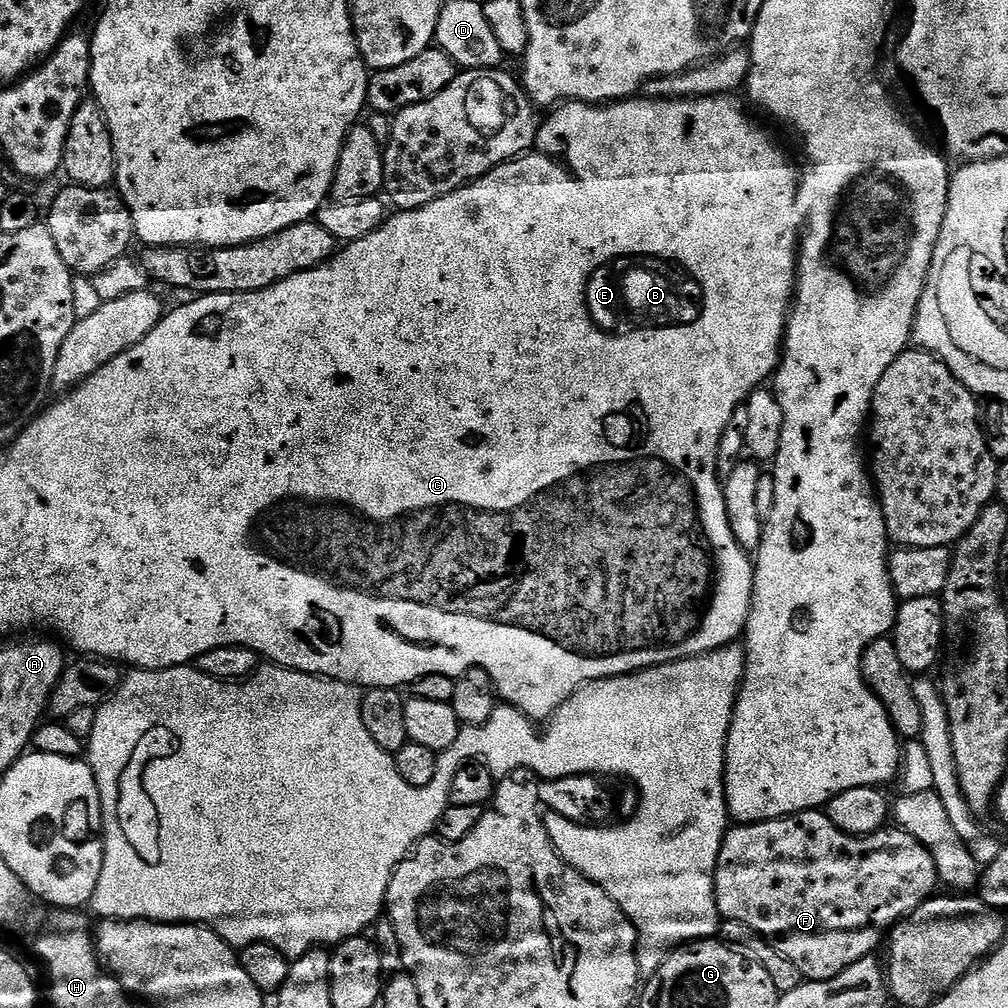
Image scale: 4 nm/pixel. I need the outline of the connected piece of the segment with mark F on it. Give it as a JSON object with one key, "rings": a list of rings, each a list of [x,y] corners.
{"rings":[[[813,810],[798,812],[795,816],[785,816],[782,820],[767,820],[761,824],[741,824],[729,827],[724,833],[724,841],[716,863],[716,908],[724,920],[737,920],[753,928],[758,935],[771,938],[774,950],[778,950],[782,958],[790,958],[790,962],[794,962],[794,966],[802,970],[805,981],[833,980],[838,978],[838,974],[854,966],[854,962],[873,955],[877,951],[875,948],[880,944],[880,931],[883,928],[891,929],[911,912],[918,910],[918,906],[931,900],[937,891],[936,884],[940,883],[941,878],[935,868],[930,850],[918,838],[912,837],[900,827],[885,826],[879,832],[869,836],[851,836],[838,830],[838,826],[834,826],[834,822],[830,822],[830,818],[823,811]]]}

